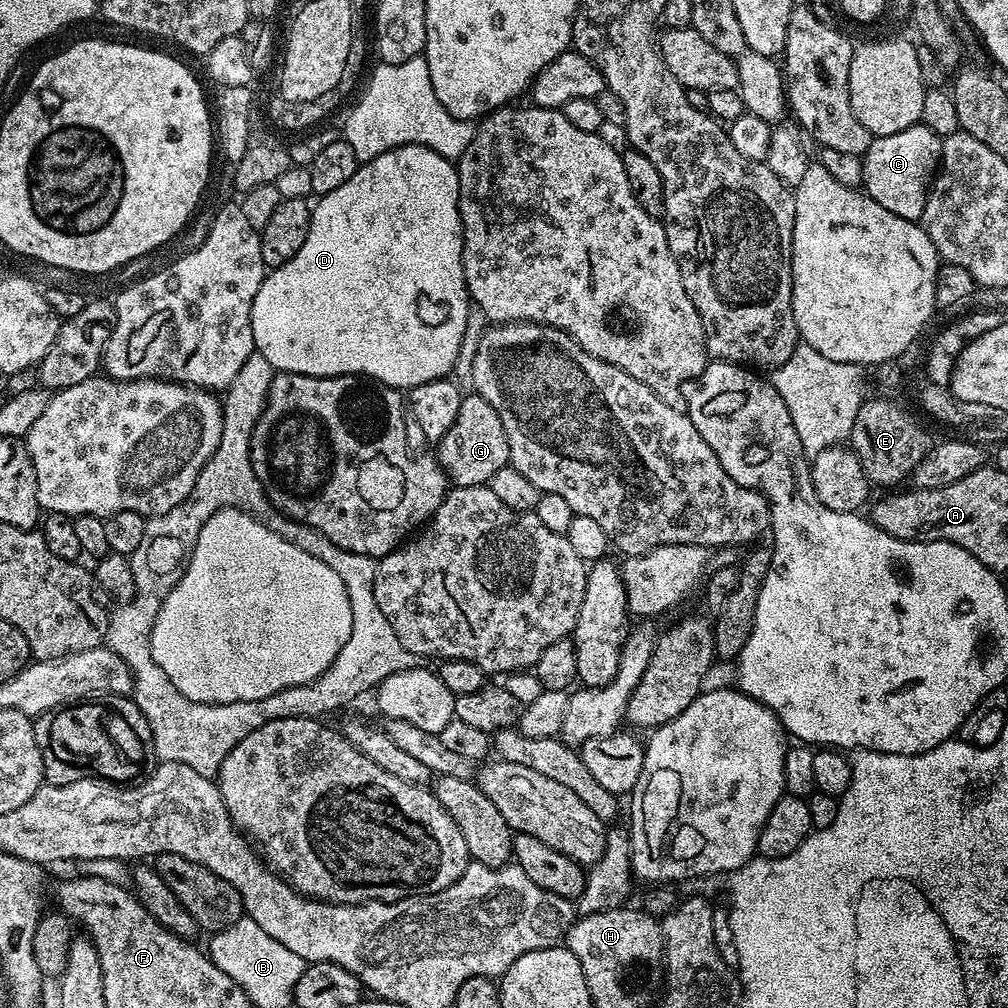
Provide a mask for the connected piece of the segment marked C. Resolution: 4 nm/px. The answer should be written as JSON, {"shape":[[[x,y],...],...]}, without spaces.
{"shape":[[[922,123],[898,134],[875,137],[862,157],[863,183],[866,185],[867,195],[877,200],[881,206],[886,206],[889,213],[899,214],[908,222],[919,221],[923,217],[924,202],[928,198],[930,185],[940,162],[941,143],[941,137]]]}

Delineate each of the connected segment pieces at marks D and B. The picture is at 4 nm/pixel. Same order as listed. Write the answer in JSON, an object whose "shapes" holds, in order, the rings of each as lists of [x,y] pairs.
{"shapes":[[[[404,144],[401,148],[391,148],[388,152],[382,153],[377,160],[367,161],[366,166],[360,167],[354,174],[354,178],[350,178],[350,182],[346,182],[346,186],[338,186],[336,192],[319,197],[311,209],[312,222],[309,233],[306,235],[306,242],[298,250],[297,256],[290,258],[288,264],[282,265],[278,270],[269,271],[265,275],[262,286],[254,298],[254,302],[252,303],[252,342],[255,351],[262,353],[266,358],[266,362],[272,364],[273,369],[287,370],[294,374],[302,374],[303,376],[350,376],[353,374],[359,374],[364,378],[377,376],[381,380],[379,383],[384,386],[401,386],[400,384],[415,386],[445,379],[451,373],[448,371],[455,366],[456,359],[460,356],[459,352],[456,351],[456,347],[460,348],[464,344],[464,300],[466,304],[466,289],[464,286],[464,233],[458,230],[460,204],[458,201],[457,170],[457,165],[453,161],[447,160],[445,156],[438,154],[434,150],[430,150],[425,144]]],[[[241,918],[229,928],[219,929],[212,940],[210,959],[248,995],[249,1001],[277,1000],[286,1006],[292,1004],[292,987],[304,973],[306,961],[294,950],[286,950],[282,942],[270,938],[258,922]]]]}

